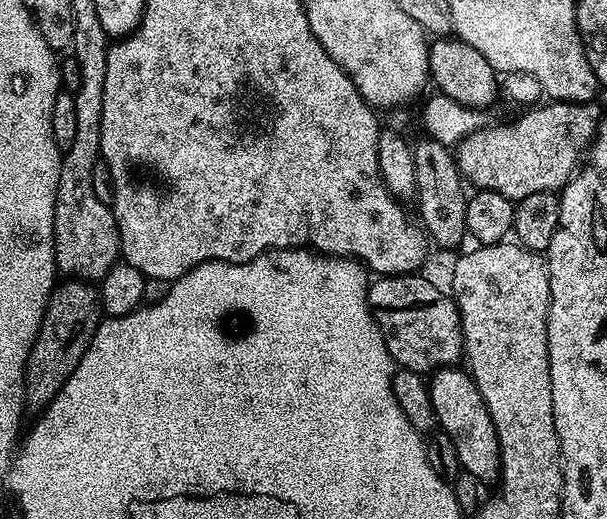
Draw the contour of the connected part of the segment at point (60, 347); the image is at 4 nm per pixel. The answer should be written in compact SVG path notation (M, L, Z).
M63 280L56 285L51 299L42 307L35 343L23 375L25 402L30 409L32 406L35 412L42 412L50 407L77 364L81 364L104 317L98 289L92 283L86 280Z

